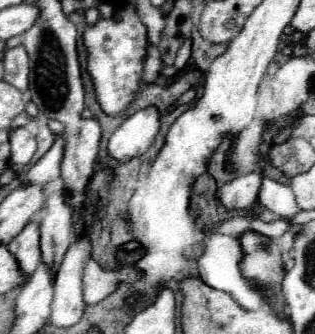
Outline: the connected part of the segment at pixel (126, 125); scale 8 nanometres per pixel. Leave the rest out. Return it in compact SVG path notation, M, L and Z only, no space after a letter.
M157 106L137 110L135 114L127 116L113 132L107 146L109 156L117 158L117 162L129 162L129 158L145 154L159 134L159 128L161 120Z

